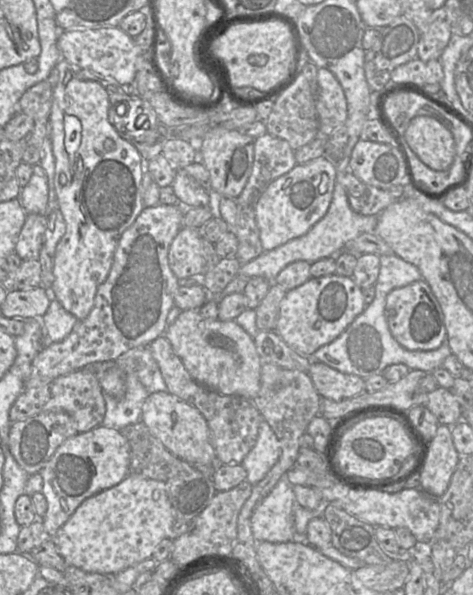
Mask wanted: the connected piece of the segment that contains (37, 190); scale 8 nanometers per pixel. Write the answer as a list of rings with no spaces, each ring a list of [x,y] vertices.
[[[39,163],[32,166],[32,175],[28,183],[21,188],[18,199],[27,214],[45,214],[48,184],[46,174]]]

